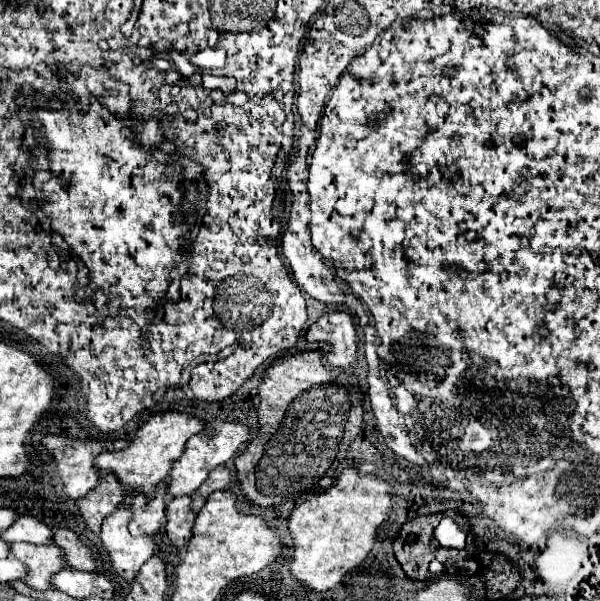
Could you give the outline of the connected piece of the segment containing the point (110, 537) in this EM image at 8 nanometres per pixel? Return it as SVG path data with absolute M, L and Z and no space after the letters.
M128 504L114 510L102 524L102 546L110 554L114 574L132 582L140 566L154 554L154 536L132 536L128 532L128 520L132 520L132 508Z

